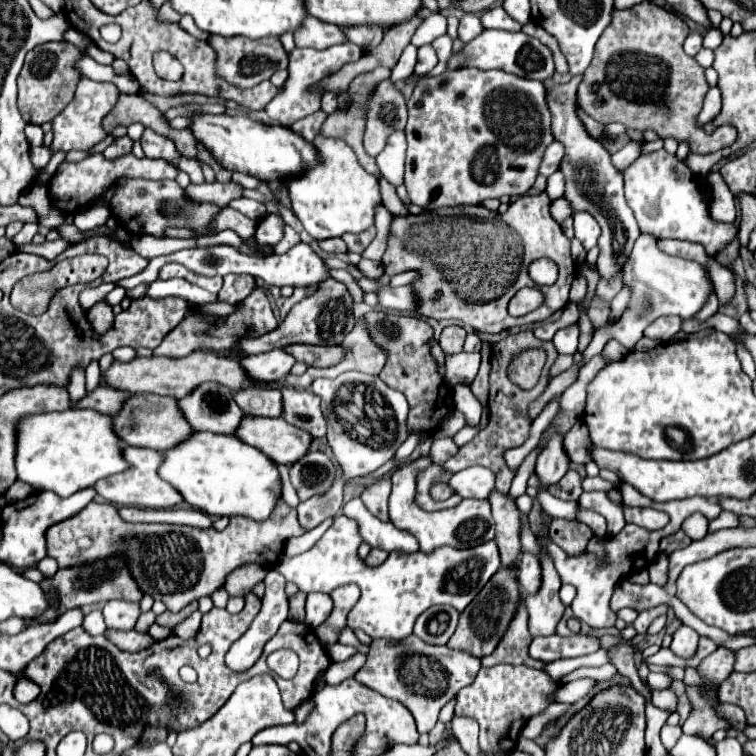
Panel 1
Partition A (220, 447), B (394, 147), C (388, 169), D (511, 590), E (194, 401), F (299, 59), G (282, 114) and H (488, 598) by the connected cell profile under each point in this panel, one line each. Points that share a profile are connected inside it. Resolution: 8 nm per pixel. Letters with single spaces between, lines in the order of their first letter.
A
B C
D H
E
F G

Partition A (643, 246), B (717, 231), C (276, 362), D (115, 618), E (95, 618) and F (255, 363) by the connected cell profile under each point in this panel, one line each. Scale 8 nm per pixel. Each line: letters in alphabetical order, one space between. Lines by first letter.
A
B
C F
D
E

